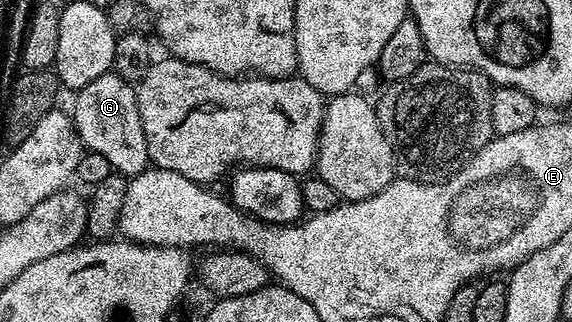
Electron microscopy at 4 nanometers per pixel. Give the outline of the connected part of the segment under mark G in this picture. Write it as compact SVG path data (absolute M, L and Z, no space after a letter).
M110 72L91 80L91 84L76 91L71 109L73 126L81 137L81 145L86 151L103 156L110 171L134 178L150 165L147 152L147 136L143 136L143 120L139 116L137 91L134 83L123 80L115 72Z

